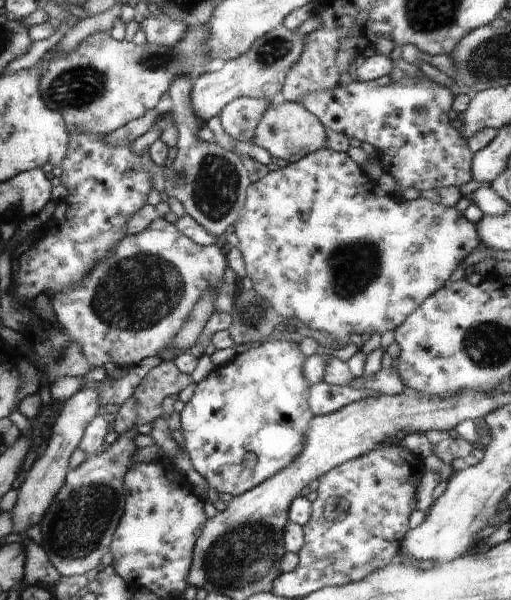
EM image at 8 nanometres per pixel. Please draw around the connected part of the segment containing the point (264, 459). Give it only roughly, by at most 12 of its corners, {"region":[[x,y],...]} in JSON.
{"region":[[274,336],[196,383],[192,477],[237,497],[313,417],[306,357]]}

